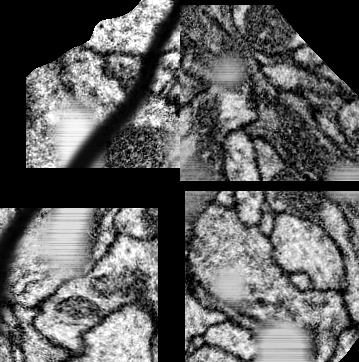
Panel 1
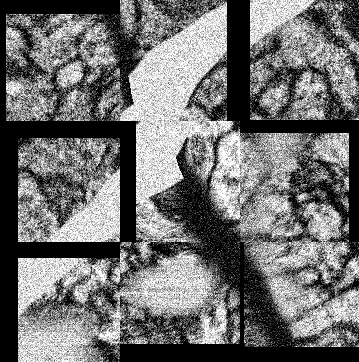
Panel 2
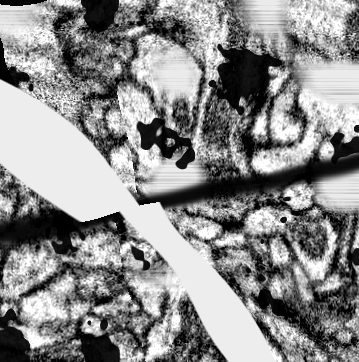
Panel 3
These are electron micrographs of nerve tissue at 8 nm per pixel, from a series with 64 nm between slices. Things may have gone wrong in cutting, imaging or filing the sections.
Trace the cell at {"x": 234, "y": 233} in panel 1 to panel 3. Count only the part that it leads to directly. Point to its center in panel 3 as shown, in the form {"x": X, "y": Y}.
{"x": 27, "y": 266}

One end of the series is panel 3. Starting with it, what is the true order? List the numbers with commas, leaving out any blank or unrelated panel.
3, 2, 1

